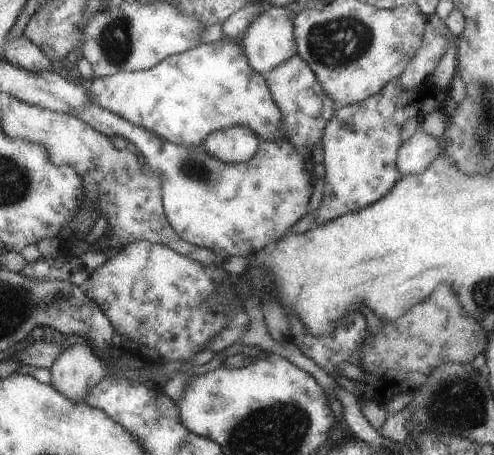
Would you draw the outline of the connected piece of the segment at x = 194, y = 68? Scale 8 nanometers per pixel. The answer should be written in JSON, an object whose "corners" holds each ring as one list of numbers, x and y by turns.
{"corners":[[237,40,198,43,143,71,95,77,86,90,90,92,90,103,175,145,200,146,210,133,234,125,248,127,260,140,286,140,283,118,269,91,266,75,250,68]]}

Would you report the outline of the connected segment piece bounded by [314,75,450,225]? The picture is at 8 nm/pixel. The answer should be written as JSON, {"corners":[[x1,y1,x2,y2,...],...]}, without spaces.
{"corners":[[432,75,414,90,401,89,398,78,394,77,380,92,335,109,321,138,325,166,324,195,320,206,314,211,315,225,370,206,388,194,401,177,395,164,397,132,408,119,415,119,421,124,428,114,443,111,450,92,449,88,442,89,433,81]]}

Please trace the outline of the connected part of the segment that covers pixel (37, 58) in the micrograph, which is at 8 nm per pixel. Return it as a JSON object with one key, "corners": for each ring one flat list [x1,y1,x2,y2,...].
{"corners":[[23,36,9,40,2,56,10,64,33,73,52,70,52,61,44,54,44,51]]}

